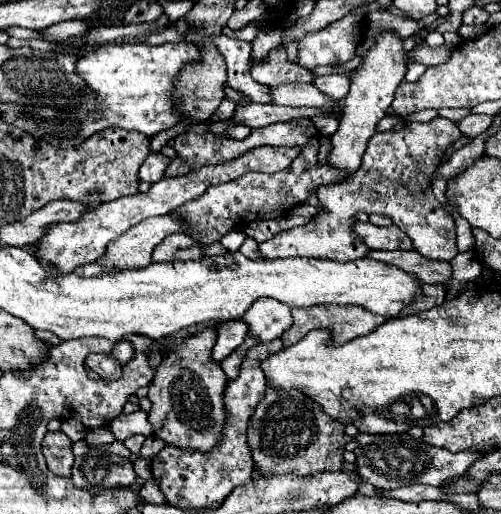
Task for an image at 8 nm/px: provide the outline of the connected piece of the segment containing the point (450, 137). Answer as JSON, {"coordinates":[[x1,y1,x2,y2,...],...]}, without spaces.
{"coordinates":[[436,117,428,123,412,123,412,131,396,131,396,135,372,135,362,155,360,171,338,185,322,185,318,199,324,211,316,221,280,231,272,239,258,243,258,253,264,259,280,257,314,257,332,261,356,261,366,257,368,249,352,235,354,215,358,211,388,215,412,241,414,249,426,259,452,261,458,255,454,219,436,201,430,187,430,177,438,165,440,153,458,139,460,129,450,119]]}

